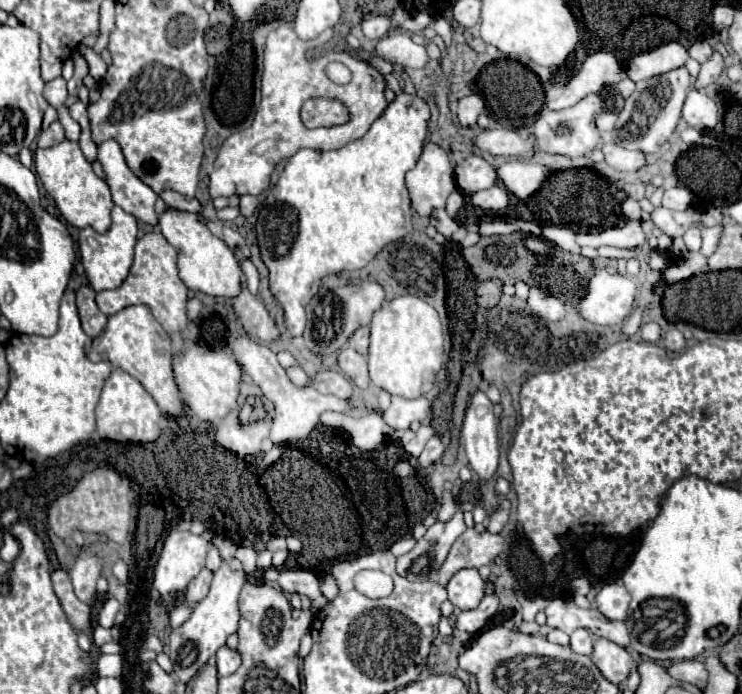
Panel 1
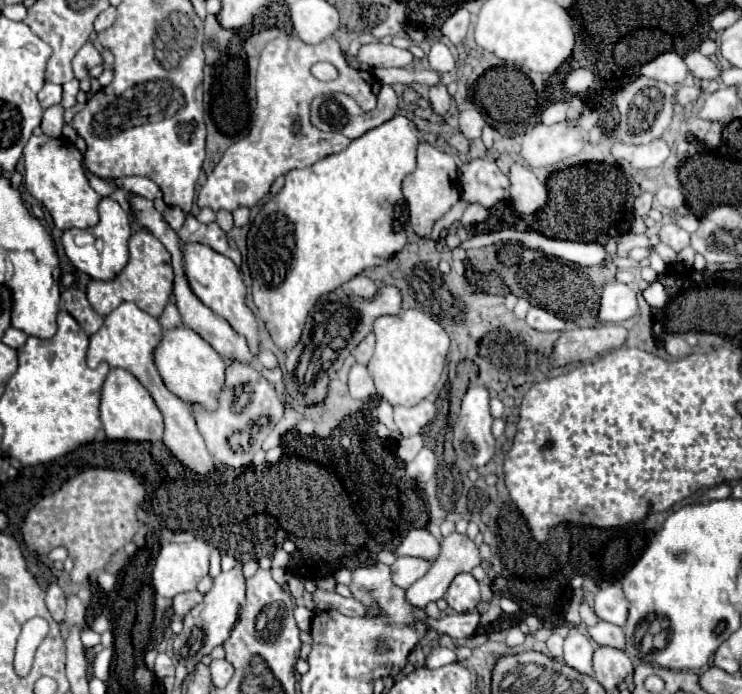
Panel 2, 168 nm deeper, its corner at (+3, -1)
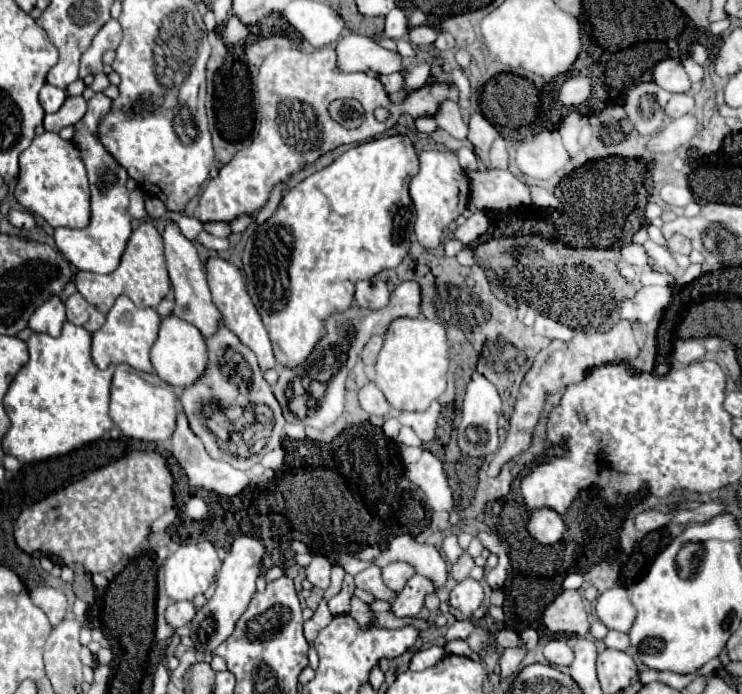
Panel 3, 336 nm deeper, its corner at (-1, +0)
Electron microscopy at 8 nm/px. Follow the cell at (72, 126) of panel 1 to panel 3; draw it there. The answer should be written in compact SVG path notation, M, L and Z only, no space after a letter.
M46 83L42 89L40 89L40 103L44 107L46 113L56 113L62 103L66 101L66 91L60 89L60 87L54 87L50 83Z

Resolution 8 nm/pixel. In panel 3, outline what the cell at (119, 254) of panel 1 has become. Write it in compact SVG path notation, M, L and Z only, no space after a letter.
M96 93L88 101L88 111L80 123L76 123L76 135L74 145L82 153L82 161L88 171L90 191L92 191L92 219L86 229L66 229L58 227L54 231L54 241L60 249L60 253L78 269L92 271L92 273L112 273L124 255L126 243L130 239L130 213L128 213L128 189L126 179L128 173L112 159L112 155L102 147L102 143L96 139L96 127L102 115L110 111L110 99L102 93Z

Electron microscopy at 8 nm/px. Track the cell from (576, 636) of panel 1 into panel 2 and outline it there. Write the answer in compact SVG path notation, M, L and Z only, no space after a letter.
M572 630L564 642L564 662L580 674L592 676L594 642L580 630Z

